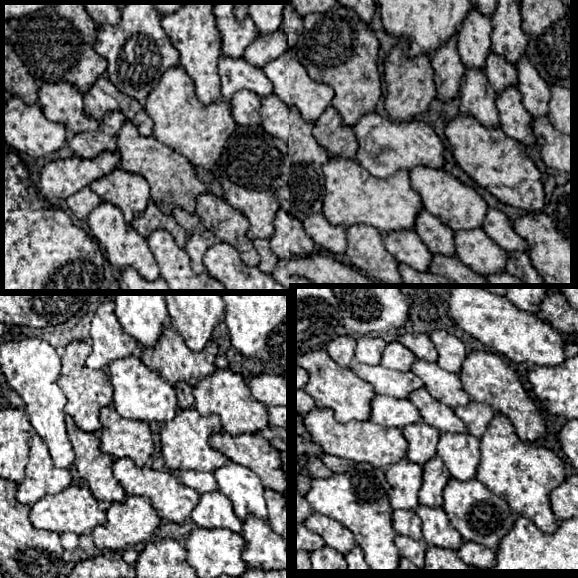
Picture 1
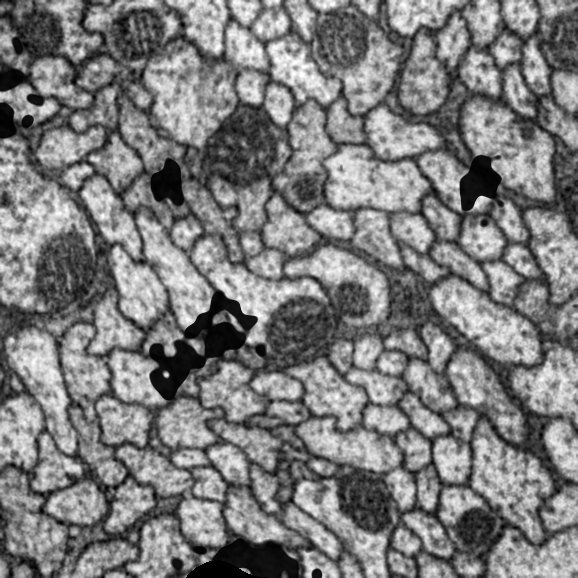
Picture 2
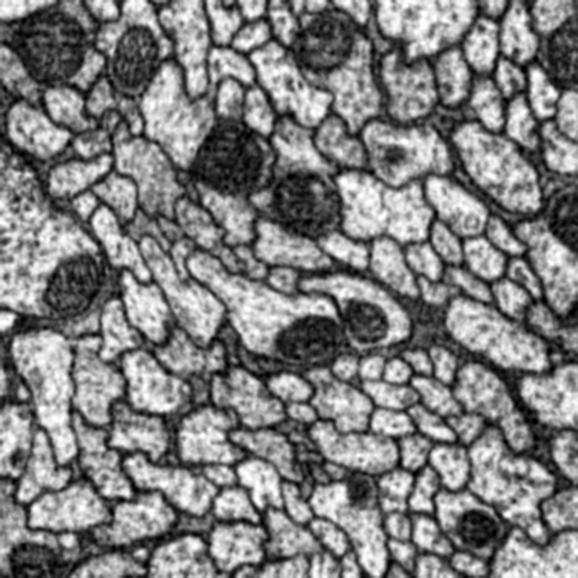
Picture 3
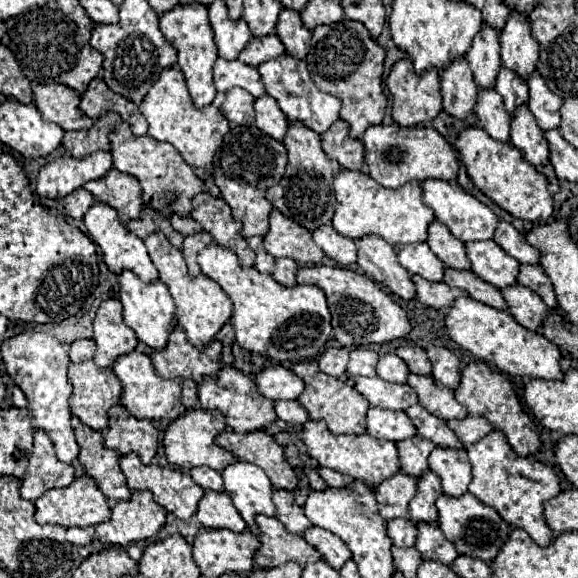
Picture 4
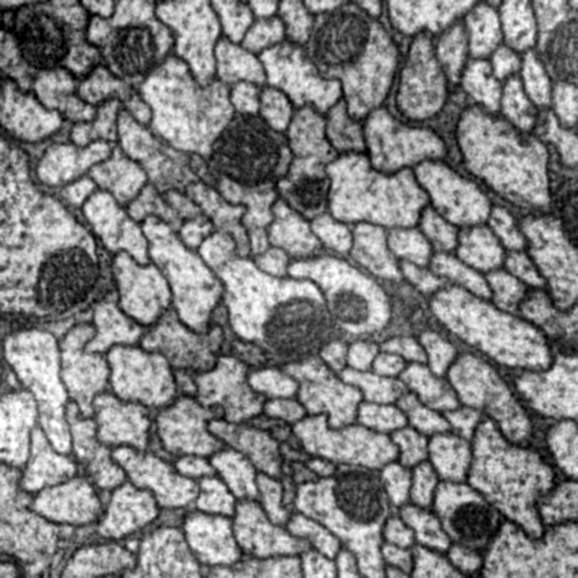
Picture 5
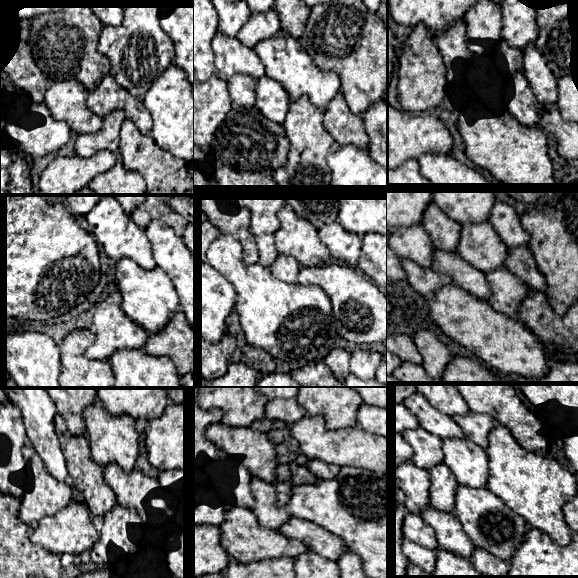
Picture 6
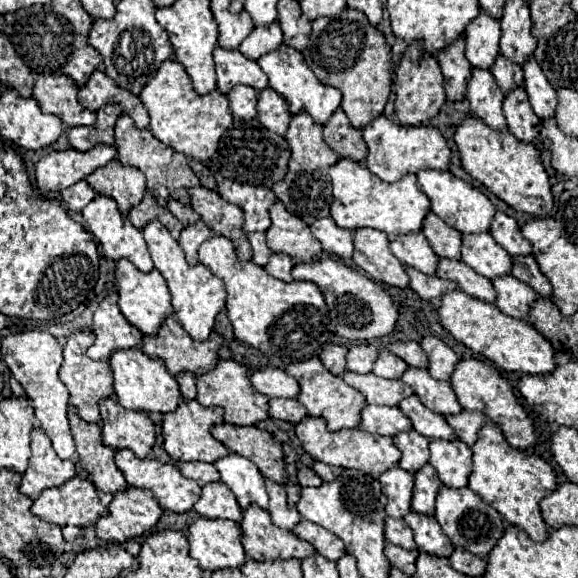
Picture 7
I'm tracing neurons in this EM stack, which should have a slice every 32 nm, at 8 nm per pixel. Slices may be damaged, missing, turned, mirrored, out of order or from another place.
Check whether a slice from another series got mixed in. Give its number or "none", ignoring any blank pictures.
none

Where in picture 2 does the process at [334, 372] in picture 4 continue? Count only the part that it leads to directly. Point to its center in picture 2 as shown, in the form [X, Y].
[341, 353]

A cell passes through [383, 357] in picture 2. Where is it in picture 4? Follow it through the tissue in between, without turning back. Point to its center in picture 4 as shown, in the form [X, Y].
[391, 368]

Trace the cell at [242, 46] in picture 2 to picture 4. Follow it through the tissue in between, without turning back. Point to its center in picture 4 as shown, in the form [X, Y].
[229, 73]

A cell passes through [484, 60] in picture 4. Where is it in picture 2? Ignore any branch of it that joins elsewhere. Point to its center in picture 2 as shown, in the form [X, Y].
[483, 14]

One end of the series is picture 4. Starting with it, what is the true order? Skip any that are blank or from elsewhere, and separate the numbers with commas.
4, 3, 1, 7, 6, 5, 2

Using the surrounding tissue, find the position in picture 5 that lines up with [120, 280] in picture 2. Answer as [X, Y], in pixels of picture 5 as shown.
[122, 280]

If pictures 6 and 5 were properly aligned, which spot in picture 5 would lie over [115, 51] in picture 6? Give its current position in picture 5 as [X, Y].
[106, 43]

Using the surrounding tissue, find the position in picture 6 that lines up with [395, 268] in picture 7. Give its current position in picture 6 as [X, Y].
[394, 264]

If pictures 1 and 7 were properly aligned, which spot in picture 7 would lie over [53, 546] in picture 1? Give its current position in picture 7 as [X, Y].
[56, 539]

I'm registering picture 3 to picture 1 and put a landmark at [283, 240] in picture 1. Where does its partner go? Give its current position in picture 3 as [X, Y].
[269, 245]

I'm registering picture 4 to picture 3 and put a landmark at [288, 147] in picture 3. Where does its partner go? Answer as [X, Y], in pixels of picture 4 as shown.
[299, 146]

